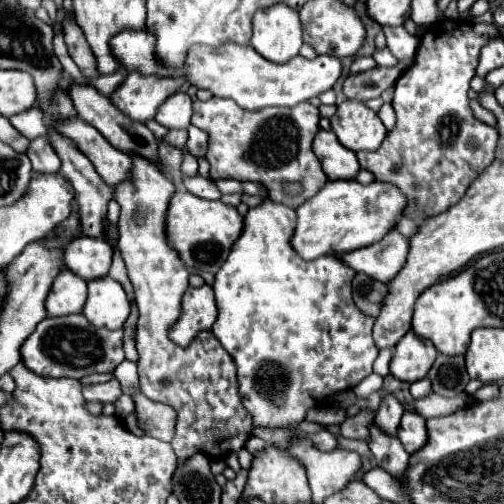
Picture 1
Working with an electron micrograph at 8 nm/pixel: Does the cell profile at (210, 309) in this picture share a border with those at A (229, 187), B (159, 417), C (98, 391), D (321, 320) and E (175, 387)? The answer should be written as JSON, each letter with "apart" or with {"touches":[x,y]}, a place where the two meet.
{"A":"apart","B":"apart","C":"apart","D":{"touches":[216,305]},"E":{"touches":[176,320]}}

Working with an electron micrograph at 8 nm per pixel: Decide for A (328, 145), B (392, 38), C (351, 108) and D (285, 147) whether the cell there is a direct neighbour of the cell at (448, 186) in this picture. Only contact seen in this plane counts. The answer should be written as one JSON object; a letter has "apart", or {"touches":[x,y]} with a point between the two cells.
{"A":{"touches":[357,160]},"B":{"touches":[416,48]},"C":{"touches":[376,148]},"D":"apart"}

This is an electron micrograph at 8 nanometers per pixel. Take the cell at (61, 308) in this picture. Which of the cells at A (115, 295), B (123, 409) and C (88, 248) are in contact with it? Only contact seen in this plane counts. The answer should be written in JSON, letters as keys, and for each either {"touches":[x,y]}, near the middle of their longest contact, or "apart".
{"A":{"touches":[85,299]},"B":"apart","C":{"touches":[75,273]}}

